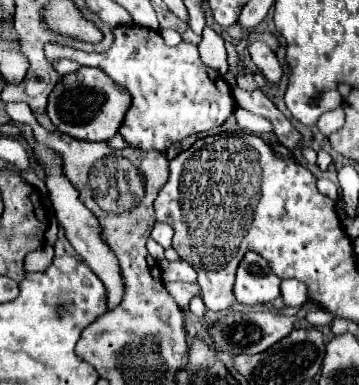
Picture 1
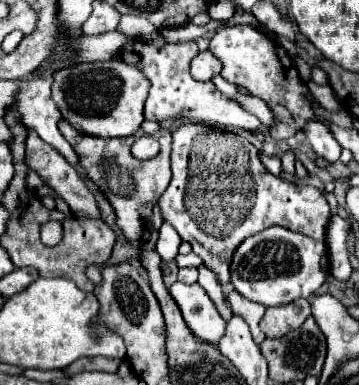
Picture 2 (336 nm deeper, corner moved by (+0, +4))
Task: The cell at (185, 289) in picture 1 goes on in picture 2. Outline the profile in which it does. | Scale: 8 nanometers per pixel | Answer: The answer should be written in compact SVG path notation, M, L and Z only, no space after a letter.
M174 282L170 286L170 294L176 300L190 332L198 340L218 346L220 336L224 336L226 322L222 320L214 302L208 298L202 286L186 286L182 282Z

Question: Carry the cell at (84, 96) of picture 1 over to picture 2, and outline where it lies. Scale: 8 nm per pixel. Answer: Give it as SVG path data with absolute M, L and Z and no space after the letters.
M124 60L82 62L54 74L52 100L78 132L100 138L126 138L144 122L142 108L148 88L150 80L136 66L124 64Z

